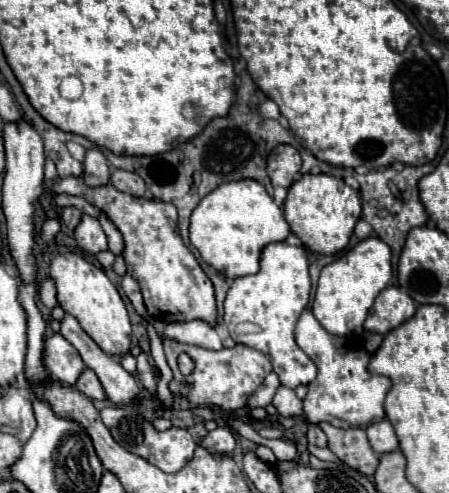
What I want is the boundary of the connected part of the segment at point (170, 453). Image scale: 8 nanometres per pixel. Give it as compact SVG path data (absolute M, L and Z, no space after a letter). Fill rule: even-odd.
M105 407L101 409L101 419L103 423L109 427L113 439L125 447L127 451L143 457L145 461L149 461L151 465L159 467L161 471L165 473L177 473L179 469L183 469L189 459L193 457L193 451L195 451L195 441L191 437L191 433L187 429L179 429L179 427L171 427L167 431L157 431L151 421L147 421L145 417L137 415L133 409L129 407Z

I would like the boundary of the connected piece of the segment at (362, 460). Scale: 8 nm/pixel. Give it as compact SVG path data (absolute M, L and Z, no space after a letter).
M319 423L327 435L327 447L349 467L371 477L379 465L379 455L371 449L365 429L337 429L329 423Z

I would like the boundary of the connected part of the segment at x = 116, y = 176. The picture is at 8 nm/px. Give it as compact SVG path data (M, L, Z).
M113 171L111 175L111 185L123 193L135 195L135 197L143 197L143 193L147 191L145 181L141 181L141 177L137 173L129 173L129 171Z

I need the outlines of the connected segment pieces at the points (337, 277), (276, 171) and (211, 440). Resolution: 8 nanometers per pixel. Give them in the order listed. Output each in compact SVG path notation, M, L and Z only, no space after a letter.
M375 235L367 237L359 241L351 251L347 251L345 255L341 255L339 259L321 269L311 311L321 321L321 325L329 329L329 333L361 335L363 321L375 297L389 285L391 277L393 277L391 247Z
M277 145L267 161L267 171L275 187L291 187L301 169L301 155L291 145Z
M217 427L201 441L201 445L207 447L211 453L231 453L235 449L235 443L237 441L235 441L231 429L227 429L227 427Z

